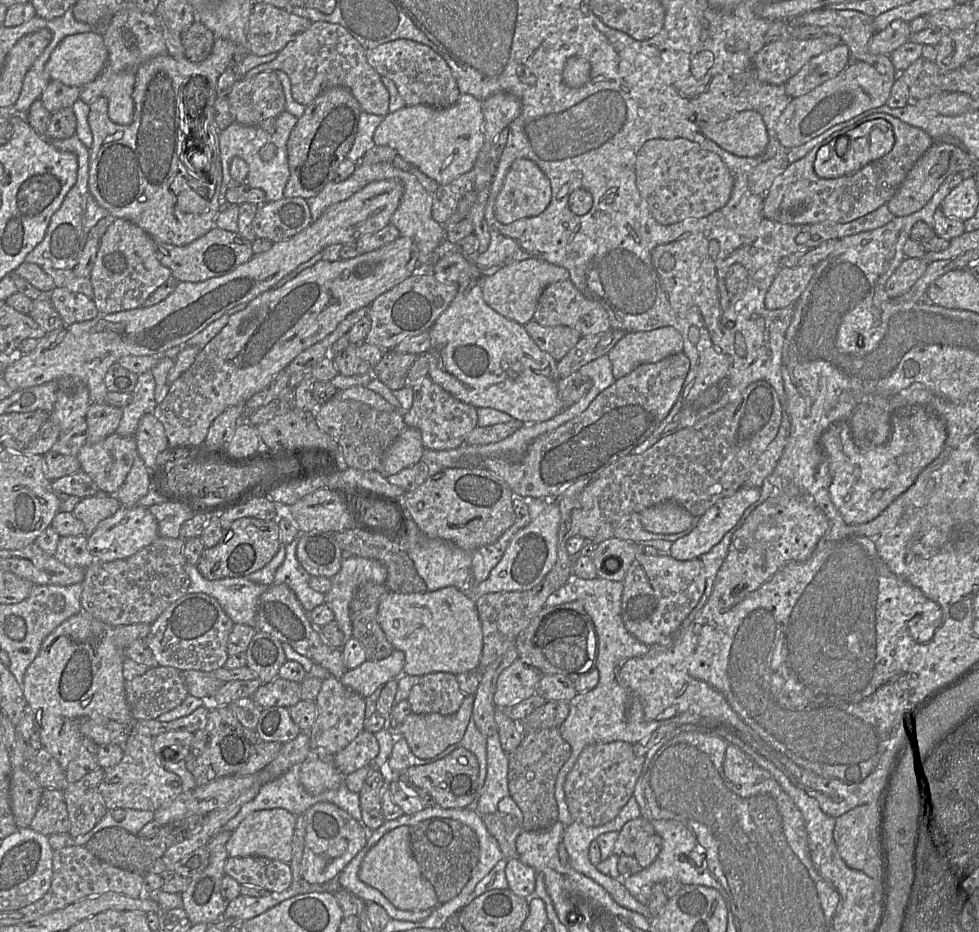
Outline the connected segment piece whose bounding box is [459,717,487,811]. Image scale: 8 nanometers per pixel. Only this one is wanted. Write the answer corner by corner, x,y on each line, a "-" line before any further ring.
472,717
462,740
459,742
459,745
471,751
479,763
479,777
477,780
476,796
466,808
463,808
477,811
479,797
487,776
487,737
477,729

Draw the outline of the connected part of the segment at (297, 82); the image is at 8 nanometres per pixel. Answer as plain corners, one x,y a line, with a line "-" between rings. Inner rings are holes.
314,22
288,43
273,61
251,69
243,77
281,70
290,78
293,99
304,106
328,88
345,87
359,102
362,111
385,117
389,113
389,92
382,82
382,76
369,65
365,52
366,49
341,25

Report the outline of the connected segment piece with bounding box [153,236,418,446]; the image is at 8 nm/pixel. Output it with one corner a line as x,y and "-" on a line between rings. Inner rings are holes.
403,236
352,259
333,262
320,259
281,287
260,294
244,310
231,315
227,325
200,351
189,369
170,385
166,398
153,411
164,427
169,445
203,443
213,421
227,408
245,404
301,352
332,333
349,314
369,307
381,294
413,275
417,260
416,244

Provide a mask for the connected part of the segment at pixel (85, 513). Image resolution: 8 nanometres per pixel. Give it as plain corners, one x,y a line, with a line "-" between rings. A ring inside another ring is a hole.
99,492
80,500
72,513
84,525
83,535
90,537
97,525
104,519
114,515
121,507
115,495

